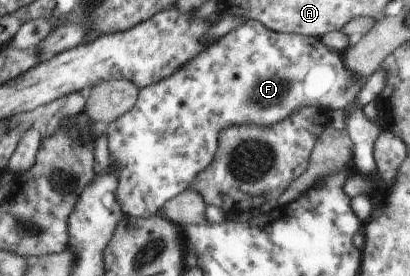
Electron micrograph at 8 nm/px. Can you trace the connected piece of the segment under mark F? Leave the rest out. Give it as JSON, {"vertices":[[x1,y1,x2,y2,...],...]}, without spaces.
{"vertices":[[247,19,244,23,240,23,234,31,222,35,222,37,212,40,212,43,204,49,200,55,196,55,194,59,190,59,188,63,184,63,182,67,178,67,178,71,164,77,159,82,152,86,147,86,139,90,135,105,124,115,120,115,118,119,114,119,110,124,106,125,107,133,107,152,109,157,110,167,114,167,114,177,116,177,116,203,120,207,122,214,125,217,134,217,138,219,148,218,157,213,162,212,164,203,180,194,184,189,192,183,193,179,206,169,212,159,215,158,216,150,219,147,220,131,224,131,226,127,238,125,256,125,256,127,270,127,274,123,280,123,282,119,290,117,300,107,328,107,332,109,350,109,352,101,356,99,362,83,365,79,354,77,347,67,344,67,342,55,339,52,332,51,325,44,322,43,321,38,301,36,300,34,287,34,274,32,256,20]]}

